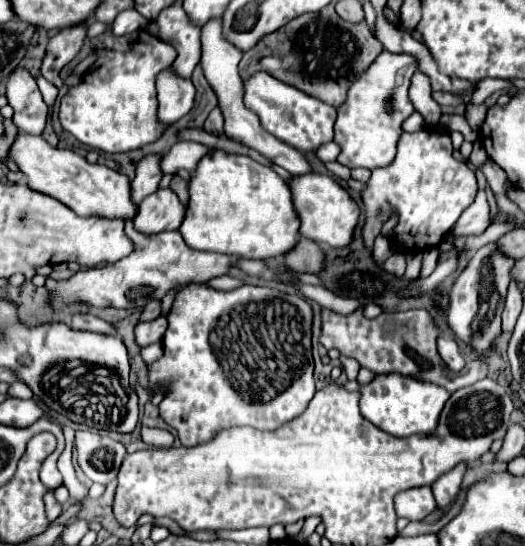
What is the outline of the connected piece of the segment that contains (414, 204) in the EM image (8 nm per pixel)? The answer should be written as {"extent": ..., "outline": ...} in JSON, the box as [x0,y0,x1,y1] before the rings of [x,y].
{"extent":[361,129,477,251],"outline":[[[421,129],[415,133],[403,133],[397,149],[397,157],[391,165],[373,169],[371,179],[367,181],[367,187],[361,191],[361,201],[365,207],[365,225],[363,225],[363,245],[365,249],[373,251],[373,241],[381,233],[381,227],[391,217],[391,213],[397,213],[397,225],[393,227],[393,235],[397,241],[397,247],[403,249],[431,249],[437,247],[449,233],[449,229],[455,225],[459,215],[475,201],[477,193],[477,181],[475,173],[461,161],[453,157],[451,137],[447,131],[435,131],[435,129]]]}

